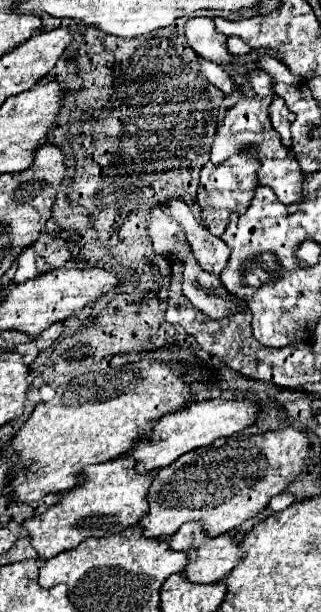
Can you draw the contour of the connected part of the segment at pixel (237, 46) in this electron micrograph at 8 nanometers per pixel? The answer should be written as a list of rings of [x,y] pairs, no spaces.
[[[230,36],[228,42],[226,42],[226,46],[228,46],[228,52],[234,54],[234,56],[240,56],[240,54],[248,54],[250,52],[248,44],[244,44],[244,40],[240,40],[236,36]]]

